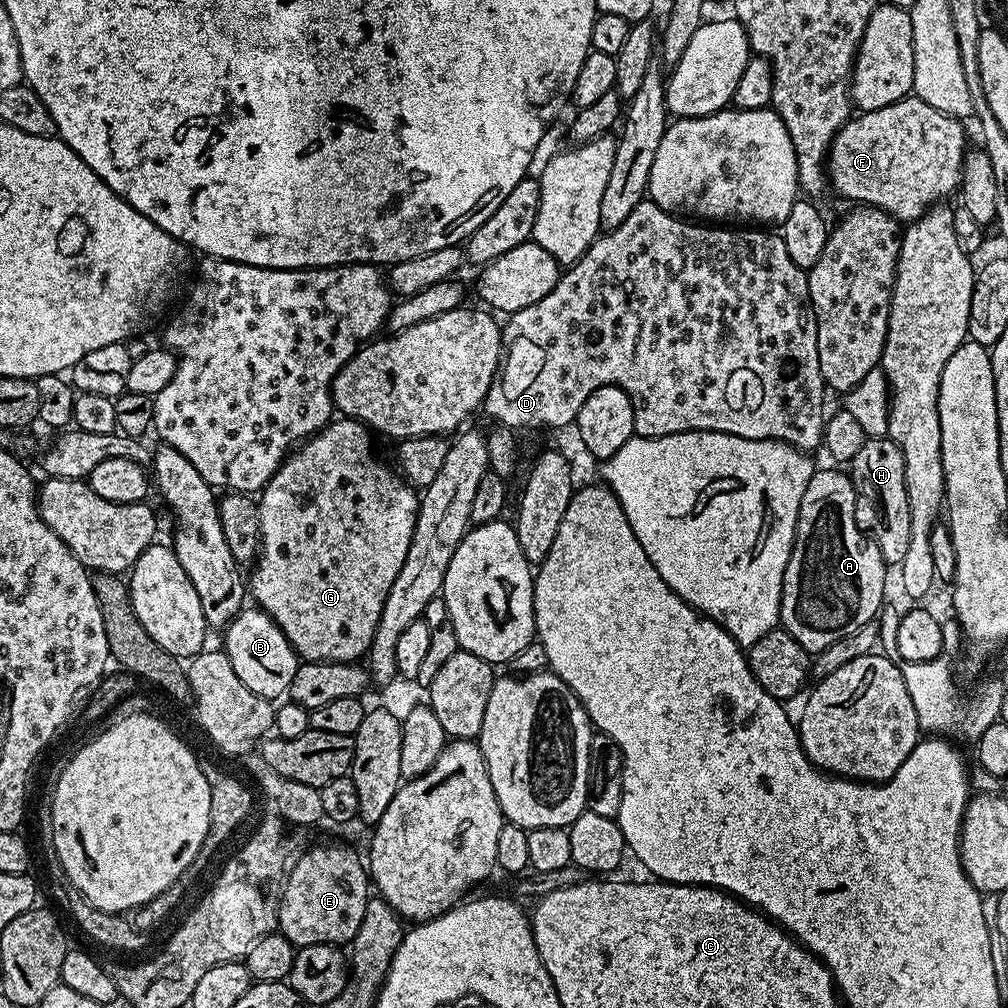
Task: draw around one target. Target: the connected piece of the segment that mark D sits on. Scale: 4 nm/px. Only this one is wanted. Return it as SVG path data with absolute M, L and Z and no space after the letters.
M650 199L641 200L638 206L634 206L634 214L630 214L630 218L626 218L626 222L622 222L622 226L618 226L613 232L604 232L597 236L596 241L586 249L581 260L577 260L561 275L558 286L554 286L554 290L550 290L550 294L546 294L546 298L542 298L542 302L534 302L534 306L526 306L526 310L518 310L511 313L507 317L508 321L502 324L502 367L498 372L498 383L494 384L482 405L482 412L492 419L497 425L511 428L513 430L521 430L520 428L564 428L575 425L578 410L582 410L582 402L586 402L586 398L590 398L590 394L594 394L594 390L598 390L602 386L614 386L621 388L630 398L632 409L634 410L634 433L637 436L669 436L670 434L678 434L679 432L721 432L722 434L730 434L738 438L746 438L747 440L780 440L784 444L788 444L791 448L799 448L801 452L808 454L813 450L819 449L824 439L824 422L826 419L826 411L824 412L824 392L826 393L826 385L822 378L822 370L818 366L818 334L816 333L816 319L812 313L812 303L808 301L808 274L805 269L794 266L794 262L790 258L789 252L786 251L786 242L782 242L782 238L772 230L740 230L744 232L731 232L728 226L701 226L696 222L689 222L684 218L677 218L673 213L662 210L657 204Z

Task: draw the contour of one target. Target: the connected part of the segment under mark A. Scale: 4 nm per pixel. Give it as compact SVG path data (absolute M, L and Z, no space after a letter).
M831 467L824 468L821 472L820 469L813 471L810 482L806 486L806 494L802 494L802 506L798 510L798 522L796 523L796 537L794 538L794 546L790 554L790 562L784 571L784 585L782 586L782 598L780 599L780 624L784 631L789 632L810 654L820 652L826 646L838 642L838 638L846 638L850 634L854 634L854 630L873 623L877 619L875 617L876 611L879 610L880 603L884 600L884 571L886 571L886 565L875 539L868 537L867 540L860 533L859 526L856 525L856 503L858 503L858 497L856 488L852 485L851 475L839 467Z

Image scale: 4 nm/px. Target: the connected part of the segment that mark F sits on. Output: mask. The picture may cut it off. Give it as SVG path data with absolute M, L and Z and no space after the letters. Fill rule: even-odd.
M914 94L882 110L853 115L832 139L826 157L830 188L857 205L881 208L897 221L911 222L960 187L965 125L926 106Z

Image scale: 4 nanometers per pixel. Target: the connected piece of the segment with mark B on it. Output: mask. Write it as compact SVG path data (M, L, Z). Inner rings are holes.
M244 606L237 616L223 629L224 645L222 651L228 656L238 678L256 695L275 701L275 696L283 697L290 682L294 682L294 670L298 663L292 643L282 634L280 627L259 607Z

